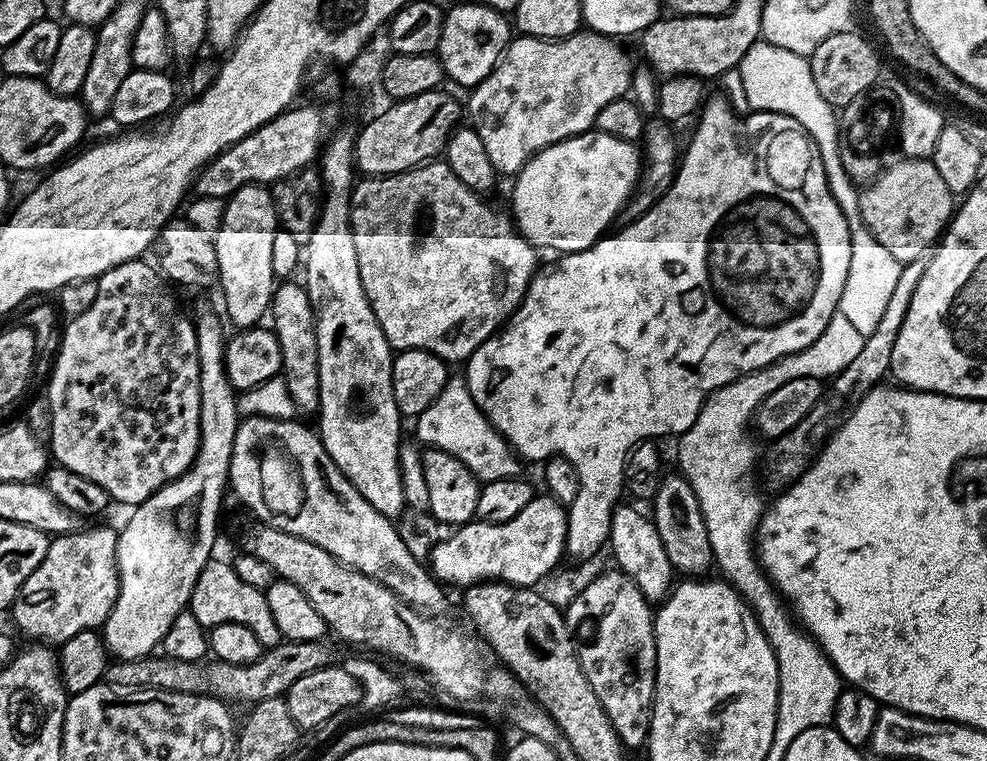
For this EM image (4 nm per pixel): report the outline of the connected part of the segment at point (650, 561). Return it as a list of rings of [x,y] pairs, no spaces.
[[[624,502],[616,507],[610,522],[610,534],[607,547],[612,548],[612,556],[616,559],[615,567],[626,573],[636,583],[638,590],[649,602],[663,601],[674,587],[674,569],[666,549],[662,547],[662,538],[658,538],[658,530],[647,515],[644,516],[631,503]]]

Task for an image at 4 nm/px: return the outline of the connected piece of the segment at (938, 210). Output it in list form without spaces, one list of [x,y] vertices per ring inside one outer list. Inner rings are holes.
[[[900,158],[883,172],[884,169],[865,187],[868,189],[859,193],[862,221],[870,234],[890,250],[900,264],[906,265],[921,259],[943,236],[954,215],[954,194],[928,158]]]

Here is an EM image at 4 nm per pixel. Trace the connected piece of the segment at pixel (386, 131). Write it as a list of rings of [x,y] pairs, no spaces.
[[[445,90],[418,94],[414,98],[395,101],[386,114],[368,120],[365,128],[354,136],[354,164],[357,169],[364,171],[365,177],[392,176],[395,172],[404,172],[407,168],[416,168],[420,164],[435,161],[443,153],[453,130],[462,120],[462,104],[455,100]]]

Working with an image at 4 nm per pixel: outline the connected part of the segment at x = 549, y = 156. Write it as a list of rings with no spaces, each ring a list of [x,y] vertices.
[[[595,130],[543,148],[524,164],[523,171],[514,178],[516,185],[512,188],[510,212],[519,235],[537,250],[553,248],[556,254],[586,250],[609,231],[608,223],[623,213],[624,205],[631,200],[640,183],[641,171],[642,152],[636,144],[610,138],[610,134]]]

